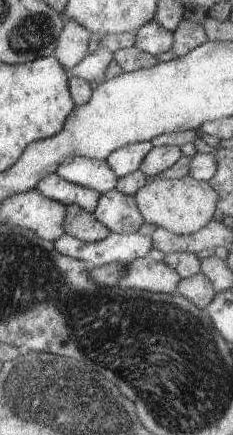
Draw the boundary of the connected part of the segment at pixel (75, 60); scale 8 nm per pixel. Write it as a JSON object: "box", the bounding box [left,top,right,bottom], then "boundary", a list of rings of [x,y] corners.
{"box":[53,19,91,69],"boundary":[[[63,19],[63,29],[57,38],[53,57],[63,66],[63,69],[76,66],[87,54],[86,48],[91,32],[81,24]]]}

